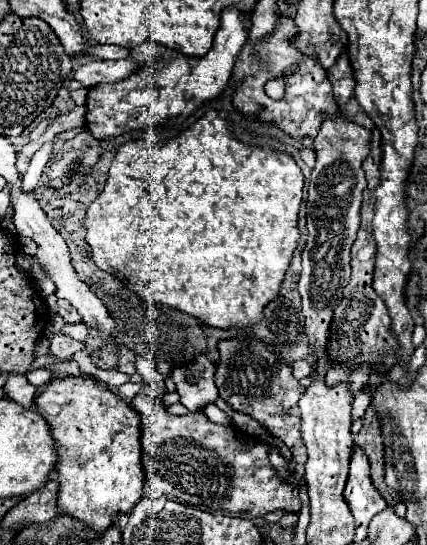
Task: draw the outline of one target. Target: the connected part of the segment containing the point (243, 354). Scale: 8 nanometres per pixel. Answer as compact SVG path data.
M256 337L246 339L222 339L218 343L220 361L214 375L220 397L234 409L254 417L262 427L276 435L290 451L294 463L306 463L306 447L300 439L300 411L298 399L304 387L292 377L292 369L276 357Z

